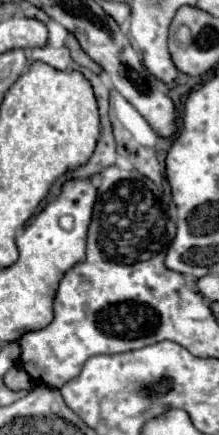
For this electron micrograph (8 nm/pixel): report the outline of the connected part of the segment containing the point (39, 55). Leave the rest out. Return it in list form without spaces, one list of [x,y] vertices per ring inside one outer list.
[[[53,46],[33,48],[33,50],[27,54],[27,66],[31,66],[31,64],[37,62],[37,60],[49,64],[49,66],[55,68],[55,70],[65,70],[65,68],[71,64],[69,50],[67,50],[65,46],[61,46],[61,48],[53,48]]]

